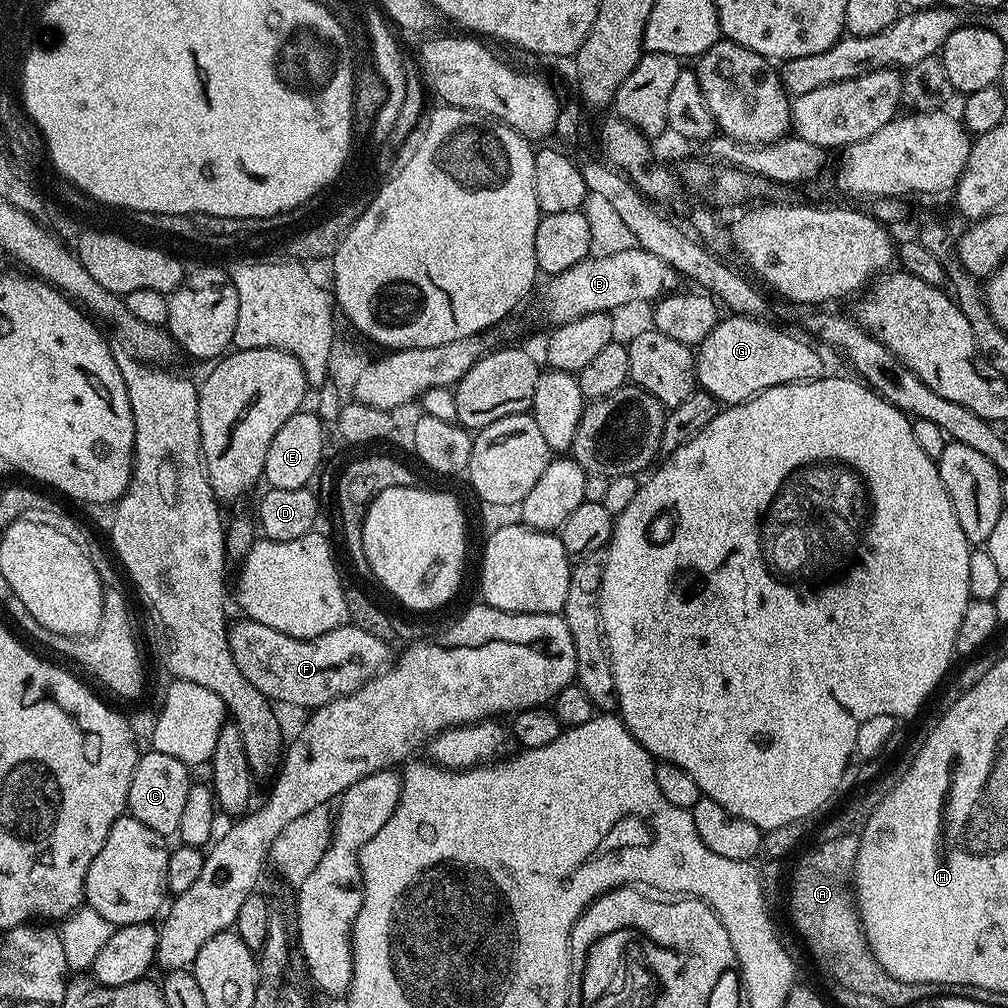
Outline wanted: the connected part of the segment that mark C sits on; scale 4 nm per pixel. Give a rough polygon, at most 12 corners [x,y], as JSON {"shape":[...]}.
{"shape":[[145,751],[130,778],[128,812],[175,837],[189,765]]}

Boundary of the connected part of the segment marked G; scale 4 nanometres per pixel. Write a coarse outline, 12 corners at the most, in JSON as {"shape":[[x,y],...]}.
{"shape":[[728,314],[698,345],[696,382],[721,405],[825,375],[764,318]]}

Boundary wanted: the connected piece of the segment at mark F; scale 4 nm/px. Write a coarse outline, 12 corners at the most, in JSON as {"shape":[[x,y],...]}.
{"shape":[[257,620],[229,627],[242,678],[315,710],[390,664],[351,622],[299,640]]}

